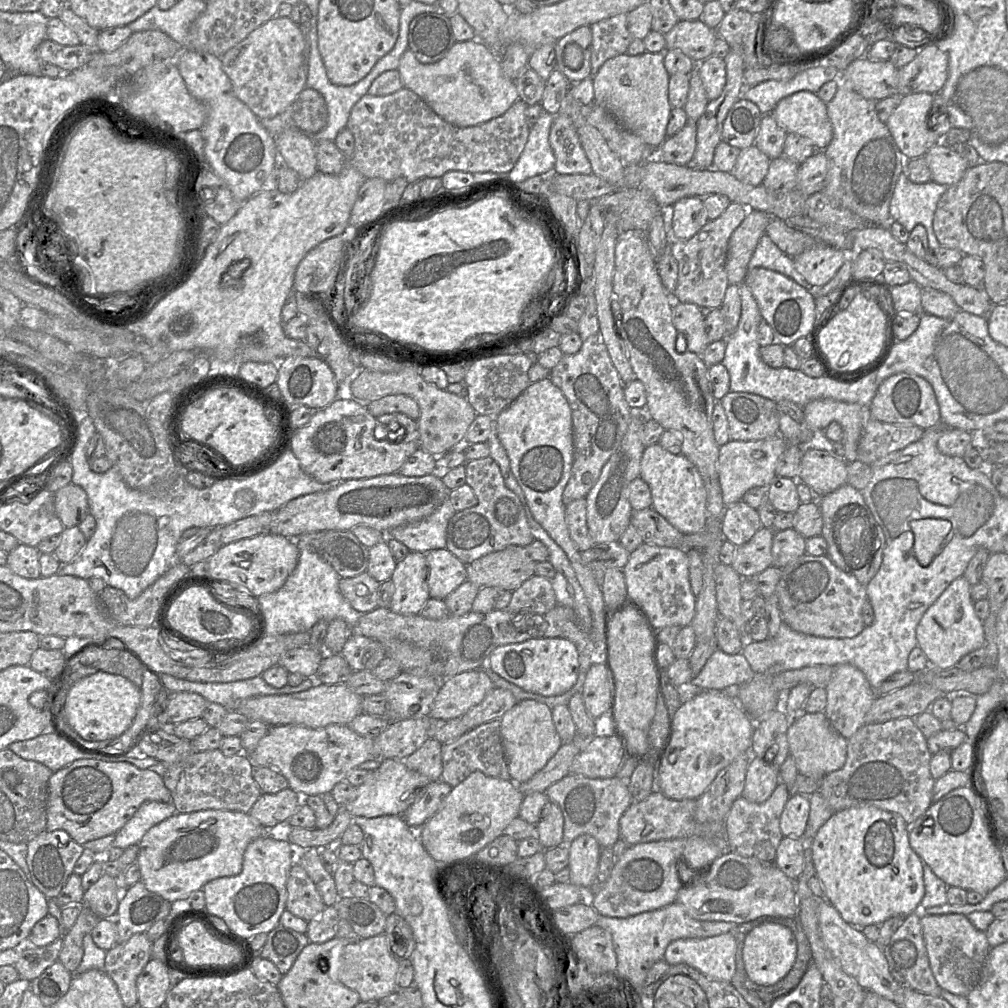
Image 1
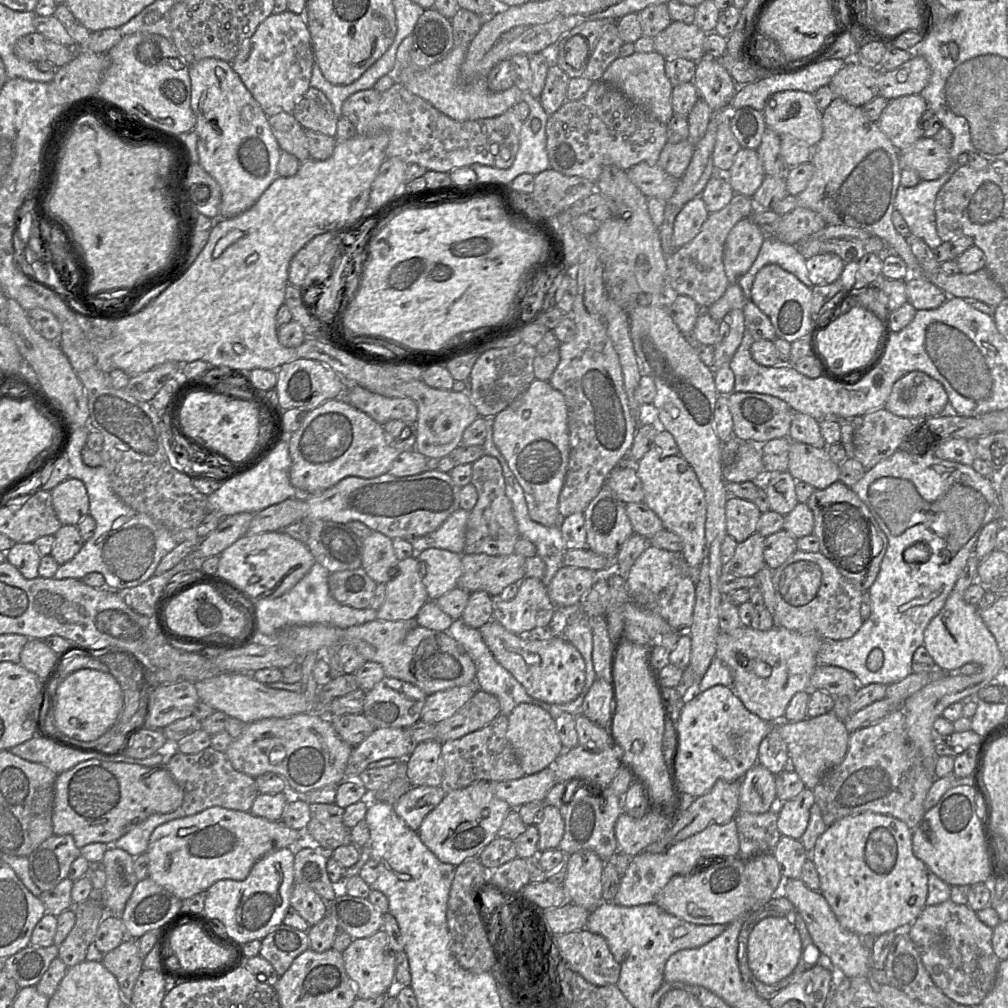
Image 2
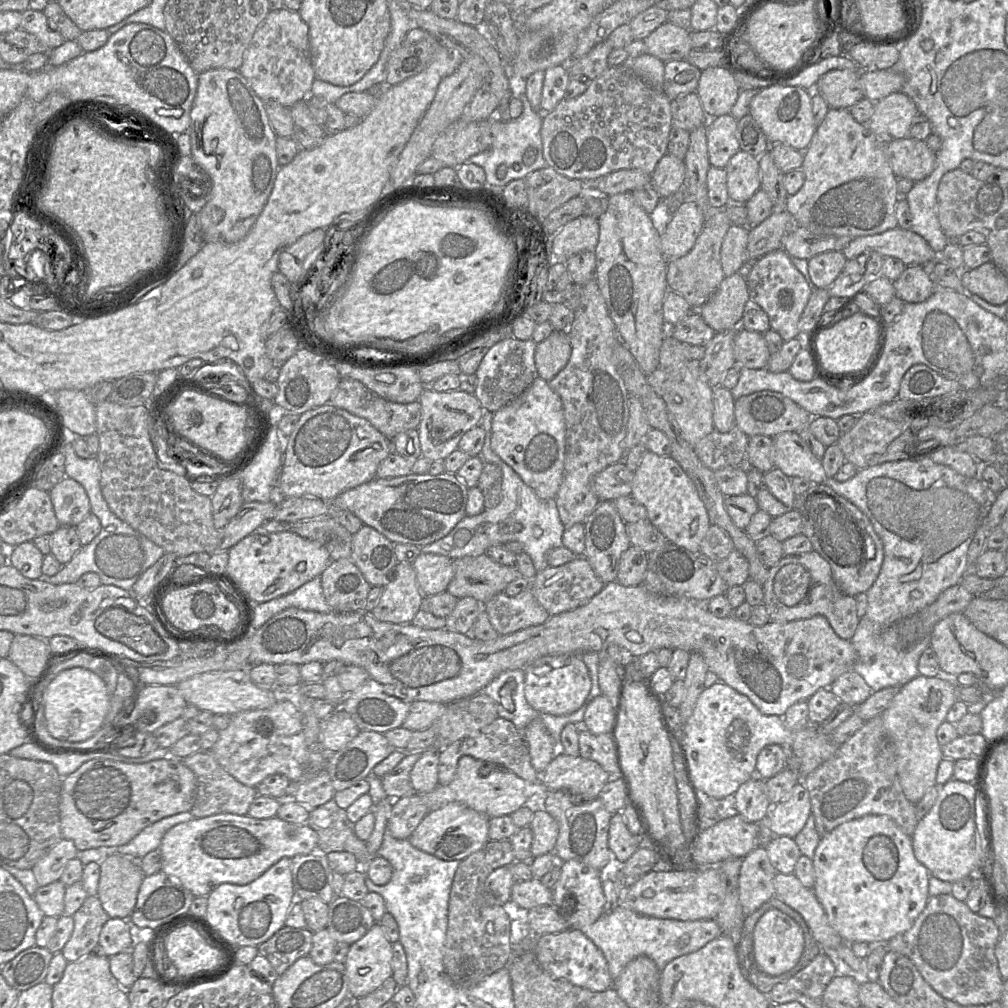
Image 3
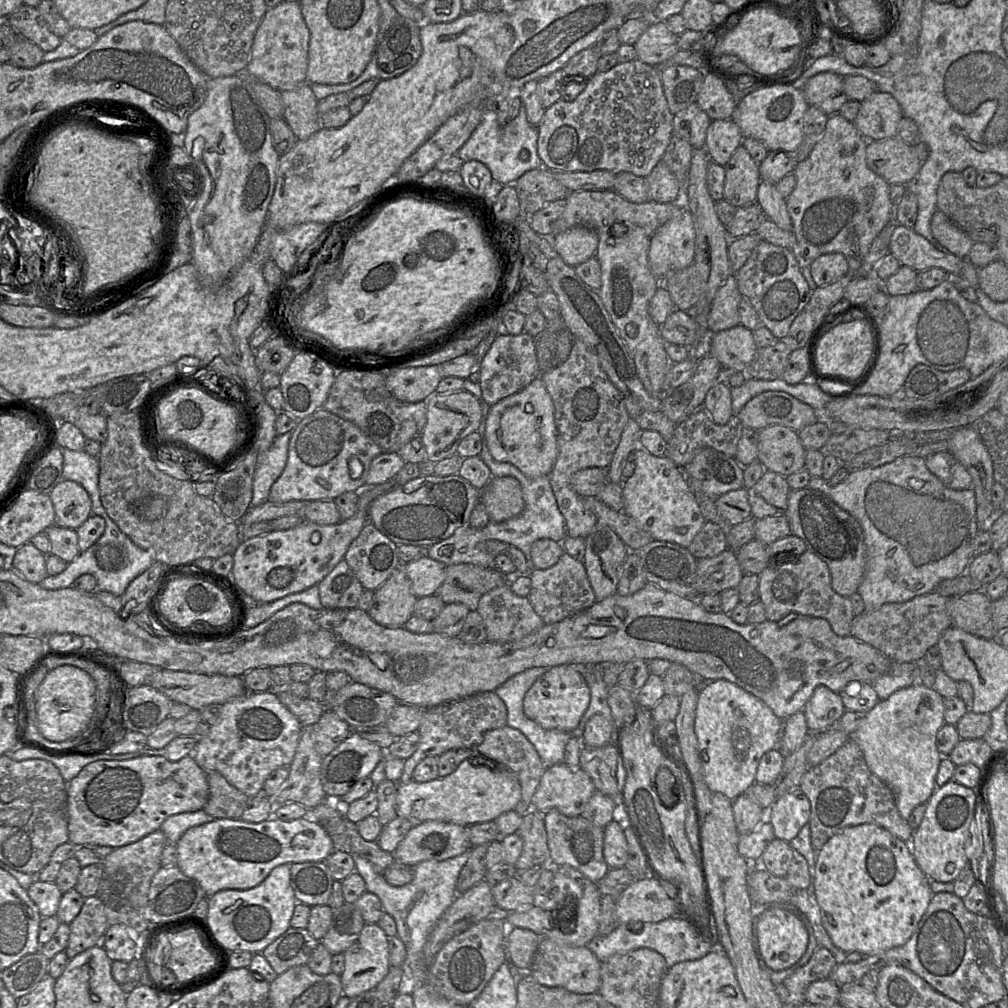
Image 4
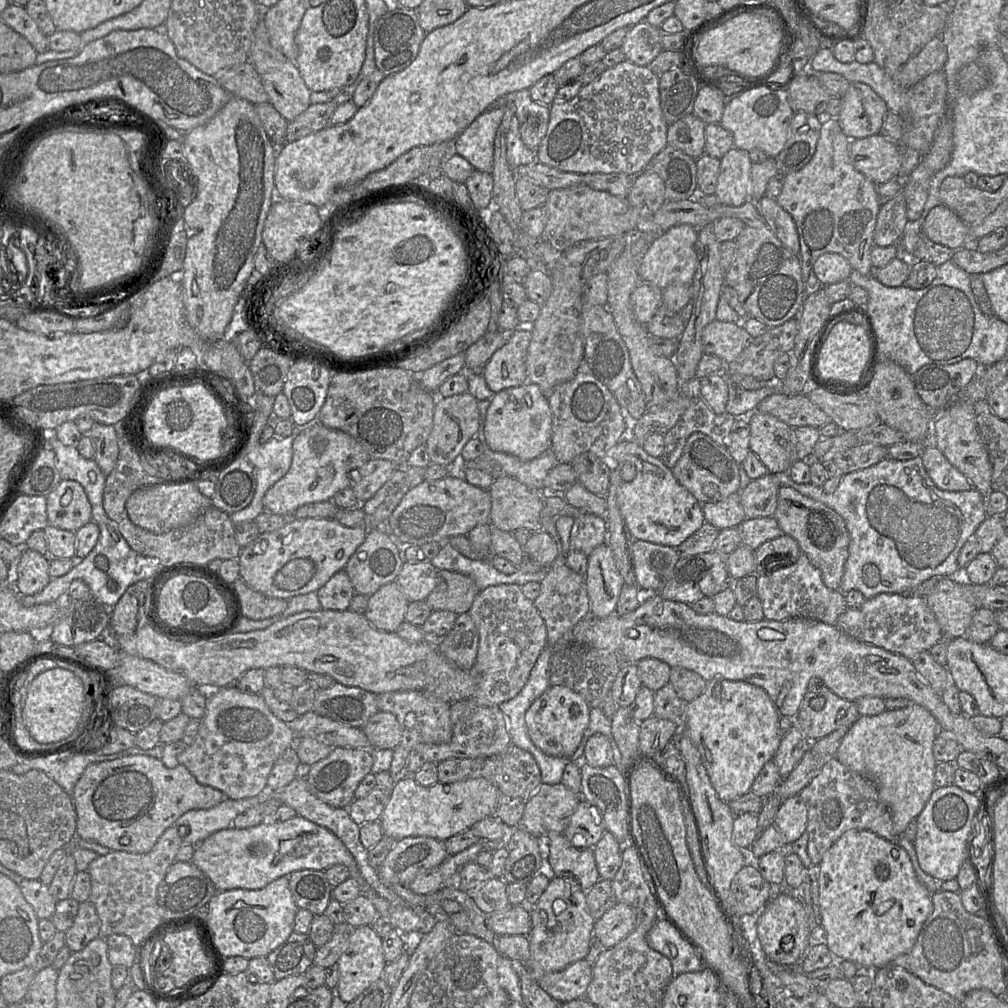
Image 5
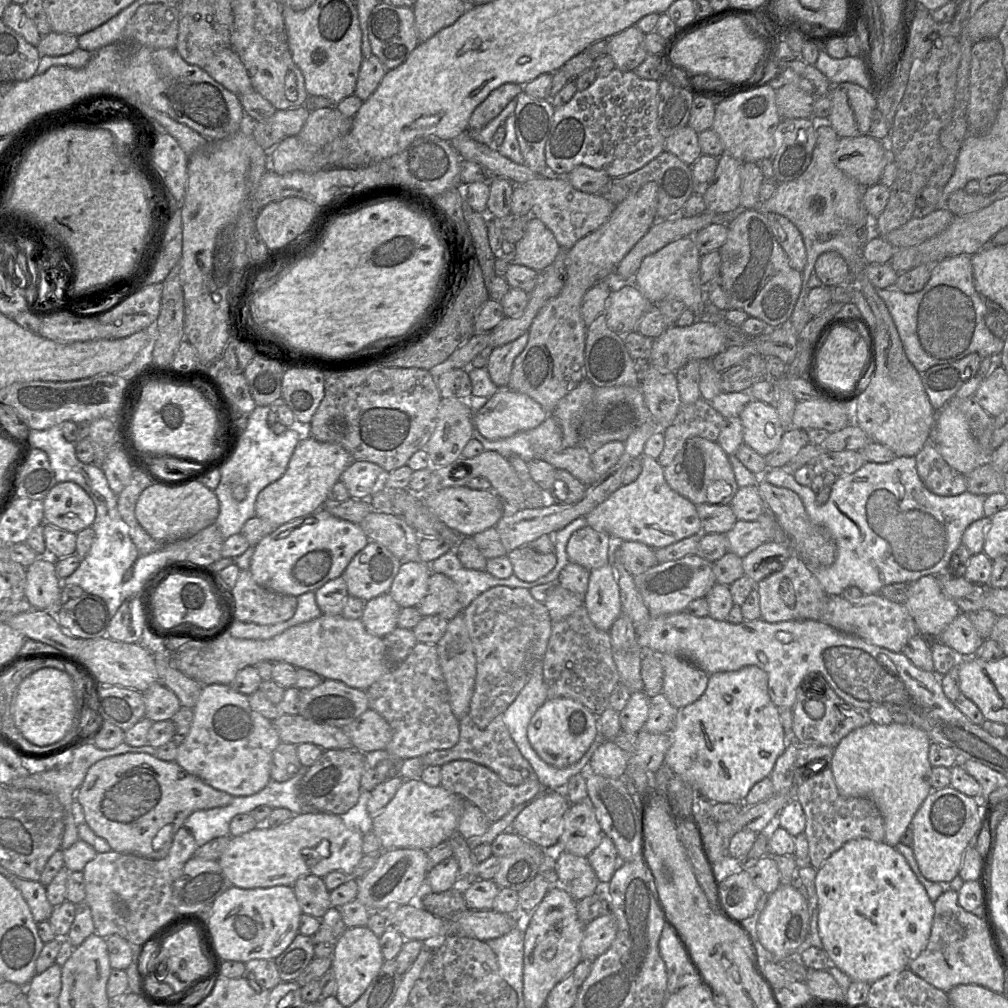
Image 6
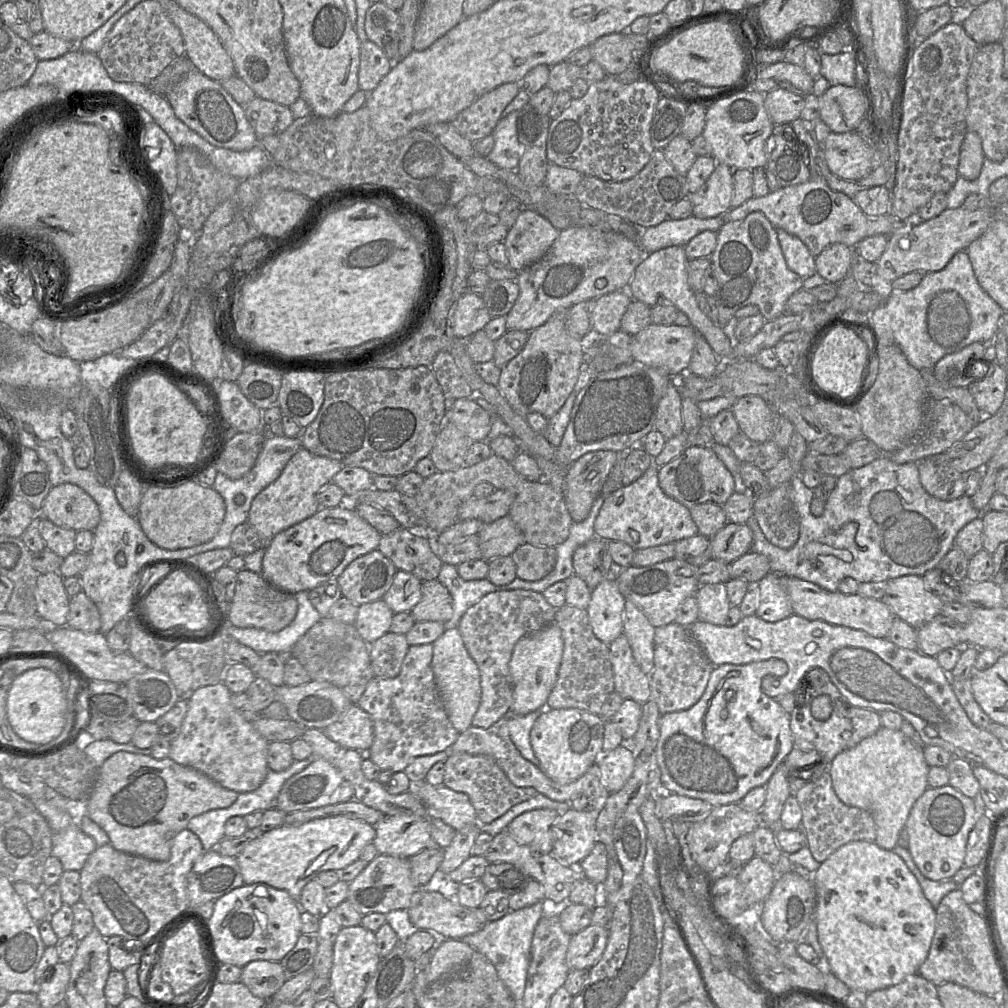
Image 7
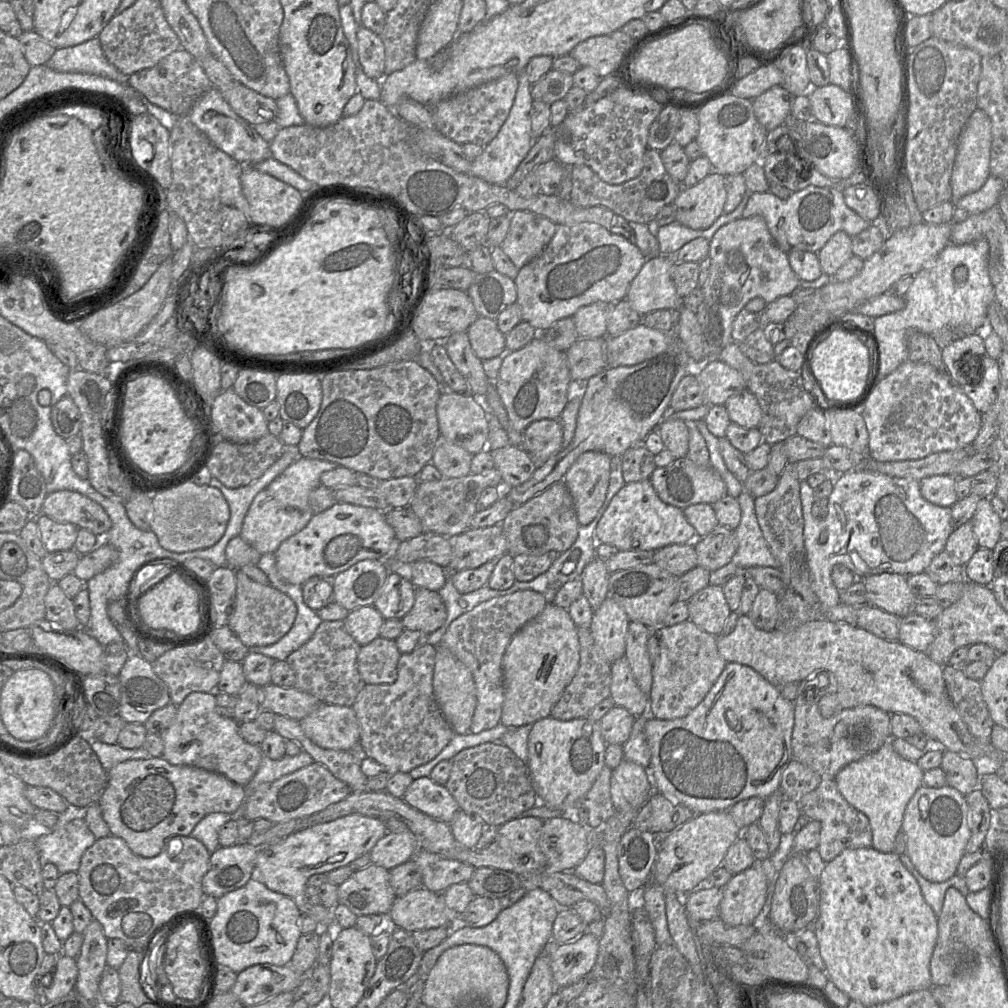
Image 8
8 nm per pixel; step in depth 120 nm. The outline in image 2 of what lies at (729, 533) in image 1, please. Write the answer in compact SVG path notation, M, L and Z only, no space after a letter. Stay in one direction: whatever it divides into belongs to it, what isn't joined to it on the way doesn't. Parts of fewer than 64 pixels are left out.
M729 496L725 513L726 533L737 543L743 542L757 531L761 512L754 502Z

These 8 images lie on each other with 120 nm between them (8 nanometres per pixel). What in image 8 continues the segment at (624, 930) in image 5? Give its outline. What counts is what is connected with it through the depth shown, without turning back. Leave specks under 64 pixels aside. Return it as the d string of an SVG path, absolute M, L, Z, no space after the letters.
M586 931L575 940L551 949L551 970L557 992L591 972L598 955L599 942L599 938Z

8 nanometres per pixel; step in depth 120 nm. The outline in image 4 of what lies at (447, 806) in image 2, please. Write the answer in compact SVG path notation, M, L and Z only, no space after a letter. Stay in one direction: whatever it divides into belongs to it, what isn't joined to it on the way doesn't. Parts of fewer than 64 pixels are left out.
M431 820L412 827L391 854L395 862L414 866L426 860L449 859L471 848L465 827Z

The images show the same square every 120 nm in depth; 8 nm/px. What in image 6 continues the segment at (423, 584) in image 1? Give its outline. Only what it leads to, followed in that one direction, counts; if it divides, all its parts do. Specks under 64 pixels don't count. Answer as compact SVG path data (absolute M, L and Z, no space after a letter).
M387 592L365 601L361 621L369 633L384 638L398 627L400 611L401 607Z

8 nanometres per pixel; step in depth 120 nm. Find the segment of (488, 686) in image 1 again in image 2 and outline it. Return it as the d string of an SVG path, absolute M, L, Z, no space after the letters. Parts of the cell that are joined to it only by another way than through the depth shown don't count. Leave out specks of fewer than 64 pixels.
M476 683L427 695L420 720L437 724L454 715L478 691Z

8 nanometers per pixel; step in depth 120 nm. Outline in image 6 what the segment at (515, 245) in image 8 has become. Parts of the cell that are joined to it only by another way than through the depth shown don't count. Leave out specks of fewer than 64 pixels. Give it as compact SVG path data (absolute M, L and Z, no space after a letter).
M530 216L525 235L515 245L513 263L538 272L552 264L562 249L553 232L534 216Z

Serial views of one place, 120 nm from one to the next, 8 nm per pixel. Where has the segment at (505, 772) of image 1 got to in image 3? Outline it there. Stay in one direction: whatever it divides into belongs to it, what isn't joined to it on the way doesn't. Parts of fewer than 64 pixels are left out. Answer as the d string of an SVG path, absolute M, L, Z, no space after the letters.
M498 717L483 727L476 736L458 740L438 753L438 783L440 786L446 786L452 782L458 761L463 756L471 756L486 763L501 765L529 783L539 783L540 774L531 764L529 746L523 732L504 718Z

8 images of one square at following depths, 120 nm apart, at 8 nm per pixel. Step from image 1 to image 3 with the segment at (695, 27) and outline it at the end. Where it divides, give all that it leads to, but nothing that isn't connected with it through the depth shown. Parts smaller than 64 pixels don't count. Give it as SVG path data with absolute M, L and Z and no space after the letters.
M667 20L643 39L646 53L659 58L664 63L671 60L686 60L693 50L691 32L698 31L683 29Z

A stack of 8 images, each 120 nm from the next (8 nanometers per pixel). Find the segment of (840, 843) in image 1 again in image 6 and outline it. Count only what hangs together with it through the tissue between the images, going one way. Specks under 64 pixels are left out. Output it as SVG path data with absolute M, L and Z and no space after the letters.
M866 838L852 839L846 842L840 849L835 851L818 869L815 879L816 892L818 895L818 934L823 943L823 949L832 961L833 965L846 973L852 981L863 981L869 984L887 976L893 972L908 969L908 965L926 948L934 917L934 905L929 899L923 885L918 881L904 856L895 847L886 842L877 842Z

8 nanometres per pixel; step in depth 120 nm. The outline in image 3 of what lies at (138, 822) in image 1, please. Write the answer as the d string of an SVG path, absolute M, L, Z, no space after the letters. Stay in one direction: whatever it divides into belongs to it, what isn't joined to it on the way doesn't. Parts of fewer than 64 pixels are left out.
M188 811L163 818L143 829L125 845L117 847L117 853L140 860L152 850L159 849L166 832L173 826L195 819Z

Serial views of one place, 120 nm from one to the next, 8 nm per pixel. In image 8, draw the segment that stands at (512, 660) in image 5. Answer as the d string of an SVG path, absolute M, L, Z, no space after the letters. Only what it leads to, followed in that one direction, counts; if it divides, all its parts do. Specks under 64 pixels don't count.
M519 590L482 602L451 622L439 645L448 649L472 672L476 686L477 705L469 733L479 734L501 723L504 703L503 655L518 630L541 613L546 605L547 601L541 593L533 590Z

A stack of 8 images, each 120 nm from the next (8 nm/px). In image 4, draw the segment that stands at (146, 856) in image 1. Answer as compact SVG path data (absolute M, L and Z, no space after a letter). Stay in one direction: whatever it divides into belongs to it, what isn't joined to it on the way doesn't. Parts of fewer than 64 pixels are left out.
M274 816L251 823L241 819L215 819L206 824L189 828L176 844L176 866L187 877L196 881L207 897L221 890L247 890L259 885L272 871L282 864L325 861L334 851L333 842L325 829L313 818L303 817L292 821L282 821Z

